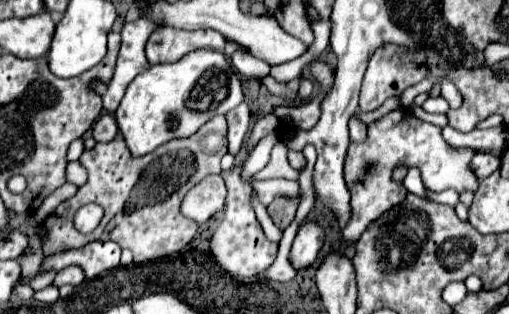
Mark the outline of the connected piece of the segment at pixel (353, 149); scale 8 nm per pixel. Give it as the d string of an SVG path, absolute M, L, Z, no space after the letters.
M399 109L387 113L385 117L367 125L367 139L363 143L351 143L347 157L345 157L345 181L347 187L355 187L355 213L349 223L341 231L343 245L351 245L361 237L361 231L367 229L369 223L379 219L385 211L393 209L395 205L405 201L407 189L403 183L391 179L393 169L397 165L405 165L407 169L417 167L421 171L423 185L429 191L445 191L445 189L477 189L479 179L469 171L469 161L475 153L471 149L453 149L443 139L441 129L419 121L409 109Z

